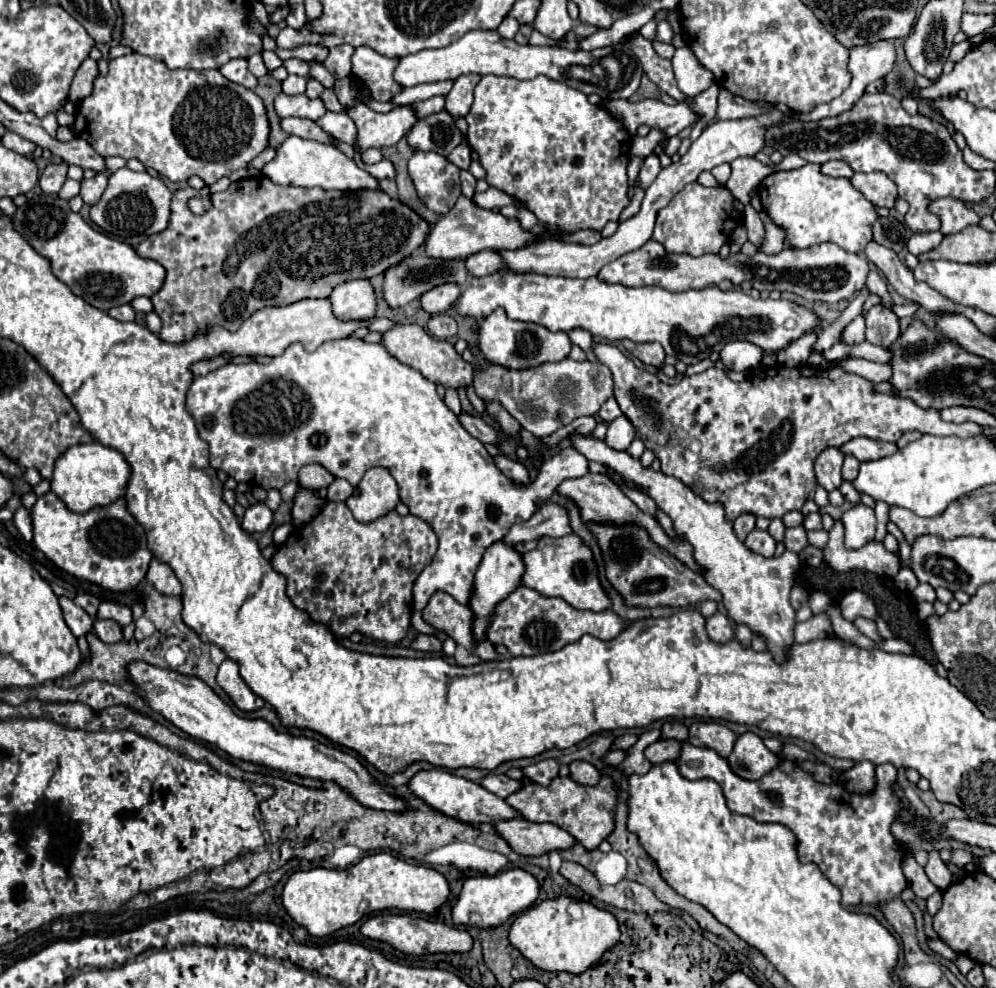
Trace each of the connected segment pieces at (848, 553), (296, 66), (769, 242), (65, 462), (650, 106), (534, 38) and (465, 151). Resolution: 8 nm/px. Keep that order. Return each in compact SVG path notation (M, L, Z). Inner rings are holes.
M835 522L829 532L829 542L823 548L825 562L837 572L849 570L865 570L879 576L893 576L899 572L899 554L885 550L883 544L869 542L859 550L845 548L845 530L841 522Z
M289 58L289 60L283 60L283 66L287 68L289 74L297 74L297 76L303 76L303 78L311 78L309 70L311 66L319 64L317 60L301 60L301 58Z
M765 210L759 212L761 220L763 220L763 226L765 226L765 236L763 236L763 244L761 244L761 252L773 256L773 254L779 254L783 248L785 248L785 238L787 238L787 232L773 224L773 220L769 220L769 214Z
M99 442L71 446L57 462L51 480L51 490L71 508L73 512L89 512L91 508L109 506L115 500L125 496L125 488L129 484L129 464L121 452L103 446Z
M645 98L639 102L629 100L607 100L605 104L617 104L617 120L625 124L625 130L635 136L637 128L647 124L649 128L657 128L665 132L667 138L677 136L683 128L697 120L697 114L687 104L667 106L661 100Z
M534 30L528 43L531 45L539 45L539 46L554 46L556 44L559 44L559 42L565 42L565 40L554 40L544 36L537 30Z
M459 144L449 156L447 156L455 166L459 166L461 170L467 170L471 164L471 148L469 144Z

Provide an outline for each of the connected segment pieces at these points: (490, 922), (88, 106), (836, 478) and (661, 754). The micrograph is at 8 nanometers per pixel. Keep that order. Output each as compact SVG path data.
M521 868L505 870L495 876L471 876L463 882L463 890L457 898L457 904L453 906L453 924L457 926L473 924L479 928L499 926L509 916L527 910L537 900L537 894L539 894L537 880Z
M141 54L113 58L109 74L99 76L93 94L77 104L75 118L75 136L85 136L103 158L137 158L173 182L185 182L197 174L207 186L239 168L247 168L269 146L269 132L267 110L253 90L229 82L219 70L169 70L159 60Z
M825 448L817 460L815 460L815 476L817 484L823 486L827 492L835 490L841 486L841 464L843 464L843 454L839 448Z
M659 740L645 748L645 756L653 764L661 764L665 760L675 760L681 754L681 744L683 742L679 742L679 740Z

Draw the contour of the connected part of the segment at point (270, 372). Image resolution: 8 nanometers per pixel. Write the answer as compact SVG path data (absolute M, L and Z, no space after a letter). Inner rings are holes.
M345 338L345 340L335 340L335 342L325 342L323 346L319 346L315 352L305 352L305 348L301 348L301 344L291 344L281 356L275 356L269 364L259 364L259 362L249 362L249 364L225 364L221 368L217 368L215 372L209 372L205 376L197 376L193 378L193 384L189 388L189 412L191 416L195 418L195 424L197 424L197 430L199 430L199 436L209 444L209 462L215 470L223 470L227 476L235 478L237 482L251 482L255 486L261 486L265 490L271 490L271 488L283 488L287 482L297 482L297 472L305 466L305 464L321 464L325 466L335 478L343 478L347 480L349 484L357 486L359 480L363 478L363 474L373 468L373 466L383 466L391 472L391 476L397 480L399 484L399 496L401 496L401 502L409 506L411 514L425 520L437 534L439 538L439 550L431 562L431 566L427 566L421 576L415 580L415 586L413 586L413 604L415 604L415 610L421 612L425 608L425 604L429 602L429 598L443 590L447 594L451 594L457 602L461 604L467 604L469 602L469 592L471 592L471 586L473 586L473 578L475 578L475 572L483 560L483 554L487 550L487 546L491 546L493 542L501 540L505 536L505 532L509 532L509 528L517 522L525 522L533 516L533 512L537 512L537 508L541 508L541 504L545 504L551 494L555 492L557 484L561 484L563 480L567 478L579 478L579 476L585 476L589 474L589 460L579 454L575 448L565 448L565 450L559 450L553 458L551 458L551 464L543 464L541 472L539 472L539 478L533 482L533 484L513 484L513 480L509 480L493 462L493 456L485 450L485 446L473 438L457 420L457 416L447 408L447 404L437 396L435 392L435 384L425 380L417 370L401 364L393 354L387 352L387 348L383 344L371 344L371 342L365 342L361 338Z

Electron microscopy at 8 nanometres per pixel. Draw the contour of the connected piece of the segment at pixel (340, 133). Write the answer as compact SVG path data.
M327 112L323 118L317 120L317 124L331 136L335 136L337 140L351 144L355 148L355 160L359 160L359 148L357 148L357 128L353 124L353 120L349 118L349 114L345 112Z

